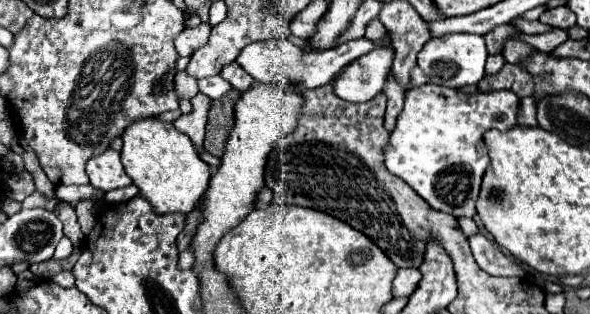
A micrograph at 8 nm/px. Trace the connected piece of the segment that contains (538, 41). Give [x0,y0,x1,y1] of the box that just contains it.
[512,28,568,53]

